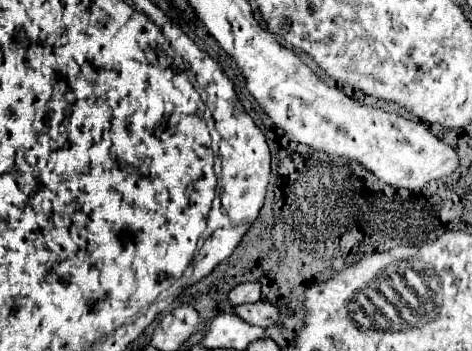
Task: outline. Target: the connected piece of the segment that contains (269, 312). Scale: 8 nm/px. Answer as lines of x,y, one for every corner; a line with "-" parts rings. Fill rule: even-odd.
259,300
255,304
241,304
241,306
235,306
235,314
245,320
247,324
253,324
253,326
261,326
261,328
267,328
271,324
275,324
275,320
279,318
279,310
265,302
265,300

